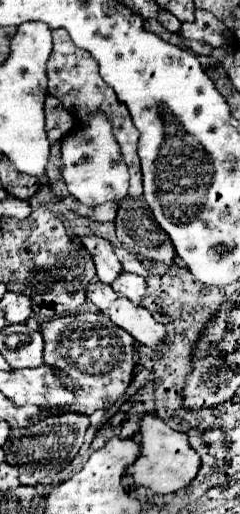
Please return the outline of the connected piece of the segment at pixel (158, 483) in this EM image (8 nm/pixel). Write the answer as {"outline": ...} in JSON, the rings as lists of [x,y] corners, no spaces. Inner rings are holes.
{"outline":[[[145,415],[141,419],[141,455],[139,459],[127,469],[127,473],[135,479],[137,487],[147,487],[155,493],[173,493],[187,487],[201,469],[201,457],[189,445],[187,433],[179,433],[171,429],[165,421],[155,415]]]}

